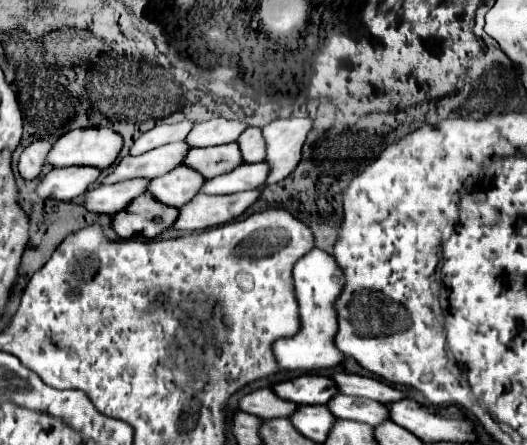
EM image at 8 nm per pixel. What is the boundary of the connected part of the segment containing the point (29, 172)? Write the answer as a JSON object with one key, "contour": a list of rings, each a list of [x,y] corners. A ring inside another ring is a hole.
{"contour":[[[34,141],[32,145],[28,145],[22,151],[20,161],[18,161],[20,177],[26,181],[36,179],[46,165],[46,155],[50,153],[50,149],[52,149],[52,143],[48,143],[48,141]]]}

